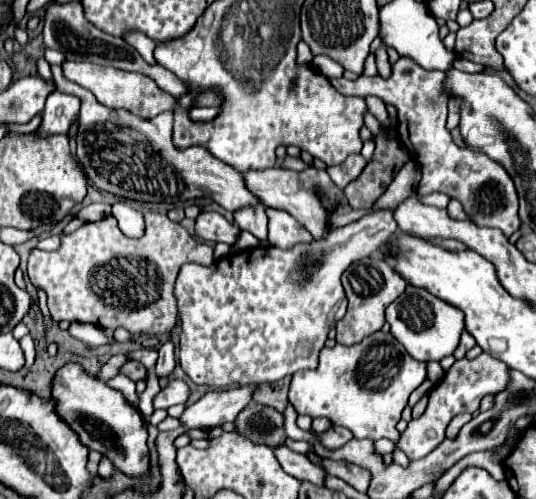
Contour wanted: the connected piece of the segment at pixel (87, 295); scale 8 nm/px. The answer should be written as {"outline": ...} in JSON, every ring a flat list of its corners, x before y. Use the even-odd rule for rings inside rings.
{"outline":[[146,212,144,214,144,236,142,238,128,238,120,232,118,222,114,216,106,216,98,222,86,222,78,230,70,232,62,238,62,246,56,252,40,252,32,250,28,258,28,276,34,286,42,286,48,294,48,308,56,322,88,322,100,328,116,328,124,326,132,334,168,334,176,326,176,300,172,298,172,288,176,274,184,262,196,262,210,266,214,262,212,246,194,240,180,224,172,222,164,214],[142,258,148,264,156,266,158,276,158,298,146,302,142,306]]}

